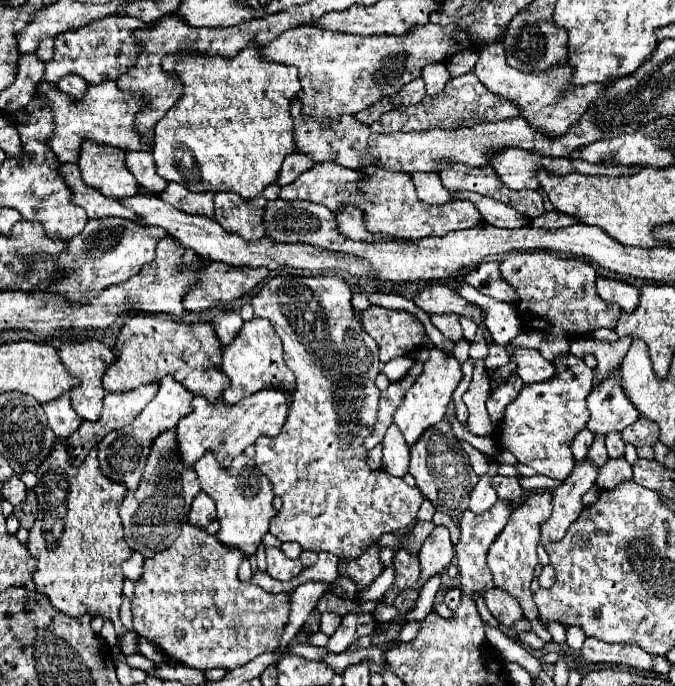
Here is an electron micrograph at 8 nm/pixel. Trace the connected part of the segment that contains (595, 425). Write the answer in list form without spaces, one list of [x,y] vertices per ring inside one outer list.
[[[619,367],[611,369],[611,373],[599,385],[593,385],[591,393],[587,395],[587,409],[591,413],[587,429],[603,435],[623,431],[627,425],[639,419],[639,411],[621,385]]]

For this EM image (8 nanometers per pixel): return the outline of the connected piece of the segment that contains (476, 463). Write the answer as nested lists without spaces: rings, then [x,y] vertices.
[[[458,440],[460,445],[463,445],[463,449],[467,451],[467,455],[469,455],[469,461],[471,461],[471,465],[473,465],[473,471],[479,475],[479,477],[483,477],[483,475],[487,475],[489,471],[491,471],[491,465],[489,465],[489,461],[487,461],[487,457],[481,453],[481,451],[477,451],[477,449],[473,449],[469,443],[465,443],[464,440]]]

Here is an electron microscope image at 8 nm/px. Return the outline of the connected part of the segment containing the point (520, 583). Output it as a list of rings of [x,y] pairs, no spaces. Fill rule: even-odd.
[[[537,491],[537,493],[523,495],[521,501],[517,503],[517,507],[513,509],[505,529],[497,535],[497,539],[491,543],[489,553],[487,553],[487,565],[493,571],[495,585],[503,587],[513,597],[517,597],[527,619],[539,617],[535,603],[531,599],[529,583],[533,579],[533,569],[537,567],[535,549],[537,549],[537,543],[539,543],[539,525],[543,521],[547,521],[547,517],[551,515],[551,509],[553,509],[553,493],[551,491]]]

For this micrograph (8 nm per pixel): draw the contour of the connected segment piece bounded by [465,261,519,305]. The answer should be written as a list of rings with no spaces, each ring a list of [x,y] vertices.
[[[497,261],[481,263],[477,269],[473,269],[471,273],[467,273],[465,281],[469,285],[473,285],[477,291],[481,291],[483,295],[489,295],[489,297],[493,297],[497,301],[515,305],[517,299],[519,299],[517,289],[503,279]]]

